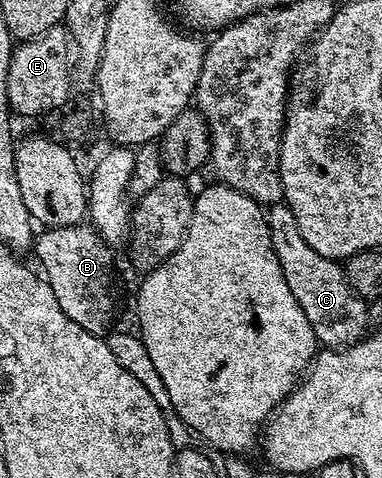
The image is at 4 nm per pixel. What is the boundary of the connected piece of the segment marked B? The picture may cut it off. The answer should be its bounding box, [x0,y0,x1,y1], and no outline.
[33,222,115,338]

